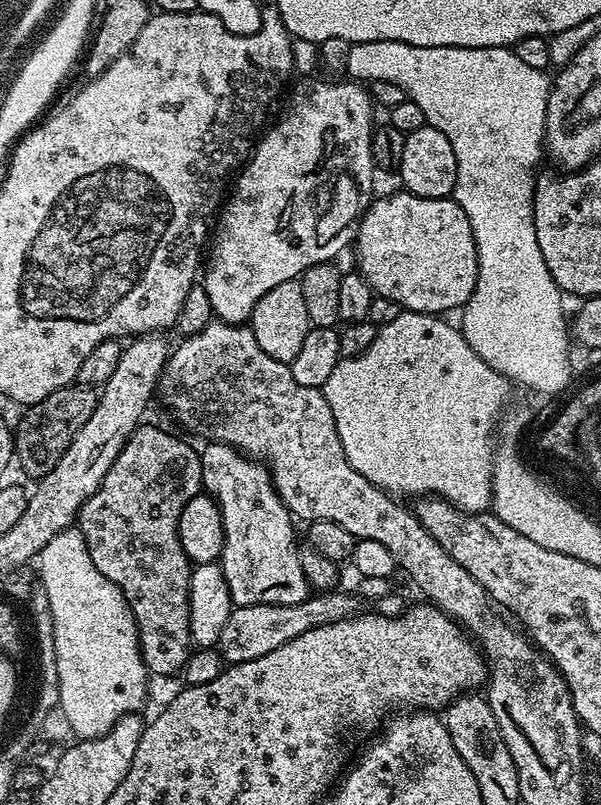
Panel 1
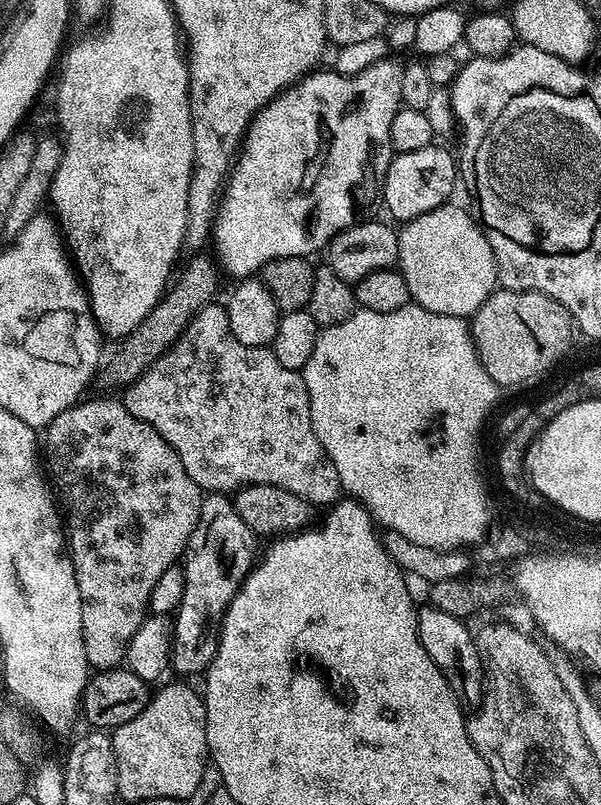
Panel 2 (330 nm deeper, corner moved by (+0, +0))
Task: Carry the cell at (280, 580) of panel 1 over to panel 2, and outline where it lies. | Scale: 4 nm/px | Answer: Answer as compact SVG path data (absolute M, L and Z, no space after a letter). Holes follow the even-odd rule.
M227 495L204 496L200 517L182 557L186 590L180 607L174 613L173 669L203 673L212 664L220 645L220 623L236 591L254 567L256 543L256 533L246 526L246 522L242 522L242 518L238 518L235 503Z

